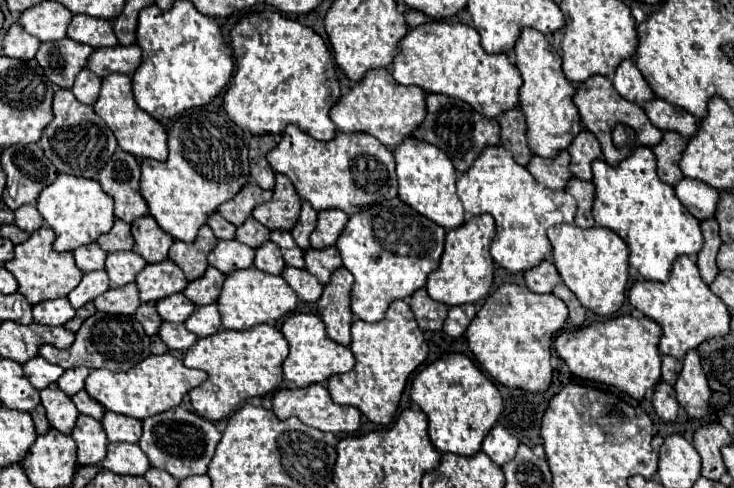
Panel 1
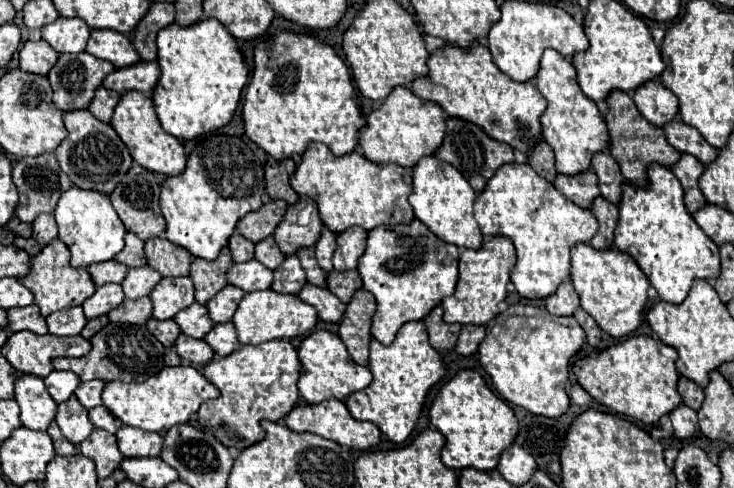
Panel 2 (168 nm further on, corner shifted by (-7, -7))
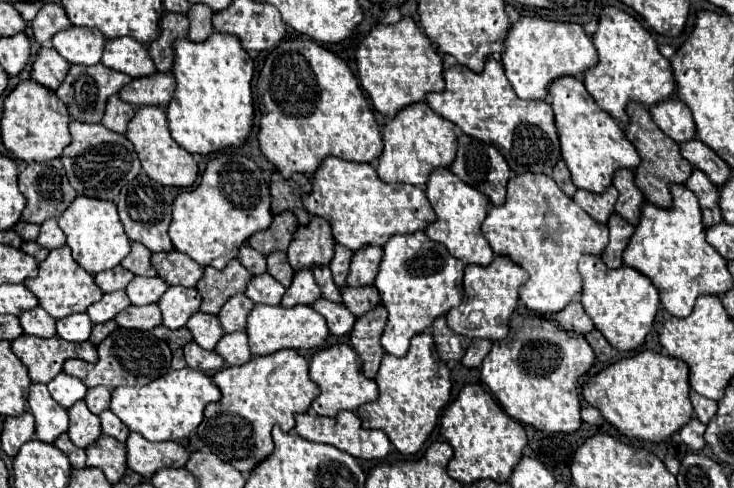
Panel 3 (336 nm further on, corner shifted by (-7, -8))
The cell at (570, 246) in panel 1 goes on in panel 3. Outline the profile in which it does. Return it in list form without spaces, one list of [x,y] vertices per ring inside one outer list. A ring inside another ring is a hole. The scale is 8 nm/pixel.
[[[583,255],[579,261],[579,273],[583,277],[581,303],[595,327],[619,351],[631,351],[639,347],[645,341],[645,335],[653,329],[657,315],[659,295],[651,279],[631,267],[609,269],[597,255]]]

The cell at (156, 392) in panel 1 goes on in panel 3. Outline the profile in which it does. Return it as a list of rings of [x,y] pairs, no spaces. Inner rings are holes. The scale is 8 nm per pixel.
[[[191,367],[179,369],[179,371],[169,371],[167,375],[151,381],[149,385],[143,387],[117,387],[111,391],[111,411],[129,427],[129,431],[141,433],[149,441],[177,441],[187,437],[197,425],[203,421],[203,409],[211,401],[219,401],[221,391],[219,387],[211,381],[209,375],[203,371],[195,371]]]

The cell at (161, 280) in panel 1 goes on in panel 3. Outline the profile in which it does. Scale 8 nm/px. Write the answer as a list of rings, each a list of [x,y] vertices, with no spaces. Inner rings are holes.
[[[169,287],[157,305],[163,315],[163,325],[179,329],[195,311],[199,311],[201,297],[195,287]]]

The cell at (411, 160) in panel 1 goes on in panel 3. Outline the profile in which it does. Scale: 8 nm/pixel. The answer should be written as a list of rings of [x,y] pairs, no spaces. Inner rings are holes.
[[[447,167],[431,171],[427,179],[427,199],[435,211],[435,221],[431,221],[425,229],[427,237],[445,245],[447,251],[455,257],[459,257],[463,263],[473,263],[473,265],[489,265],[493,261],[493,251],[485,237],[481,235],[481,223],[487,215],[487,197],[479,193],[477,189],[471,189],[465,185],[455,173],[451,173]]]

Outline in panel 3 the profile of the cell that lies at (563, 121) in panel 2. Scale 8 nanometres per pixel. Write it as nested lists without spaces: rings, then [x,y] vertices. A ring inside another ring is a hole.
[[[559,77],[549,85],[549,101],[555,111],[555,127],[561,145],[561,157],[571,171],[573,185],[593,193],[603,193],[611,185],[613,173],[619,167],[635,169],[639,165],[639,155],[635,147],[625,139],[623,129],[615,119],[599,109],[593,97],[587,93],[585,85],[575,77]]]

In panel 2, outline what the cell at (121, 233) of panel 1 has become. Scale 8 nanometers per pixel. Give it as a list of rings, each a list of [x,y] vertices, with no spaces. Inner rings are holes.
[[[127,232],[125,236],[125,248],[115,256],[117,262],[129,266],[129,268],[137,268],[137,266],[145,266],[145,252],[143,252],[143,240],[139,240],[135,234]]]

